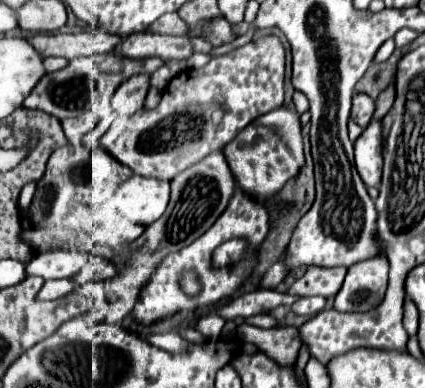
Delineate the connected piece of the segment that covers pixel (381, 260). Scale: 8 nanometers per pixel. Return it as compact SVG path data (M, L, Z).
M384 252L356 262L336 294L334 308L342 312L366 312L382 302L388 284L388 258Z

